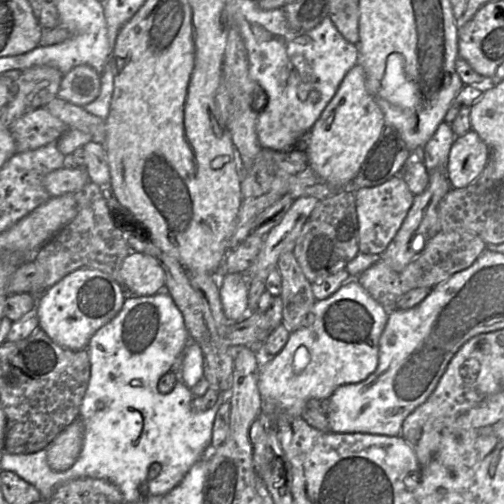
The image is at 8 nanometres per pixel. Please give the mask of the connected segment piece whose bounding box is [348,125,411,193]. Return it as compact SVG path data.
M385 125L348 190L355 193L361 188L378 186L394 176L400 176L410 153L399 131Z

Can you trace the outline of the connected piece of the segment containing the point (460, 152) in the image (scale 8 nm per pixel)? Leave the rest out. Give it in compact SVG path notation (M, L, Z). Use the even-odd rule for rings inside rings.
M475 131L456 137L445 169L451 188L462 189L475 182L489 159L490 148Z

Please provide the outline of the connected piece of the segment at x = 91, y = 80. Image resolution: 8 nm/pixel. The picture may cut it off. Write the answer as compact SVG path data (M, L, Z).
M79 65L63 76L58 96L83 107L99 96L100 89L101 74L88 65Z

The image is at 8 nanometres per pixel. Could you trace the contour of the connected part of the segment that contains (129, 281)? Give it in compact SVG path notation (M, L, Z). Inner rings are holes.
M138 251L125 257L120 277L122 286L130 295L152 296L165 289L165 272L159 262Z

